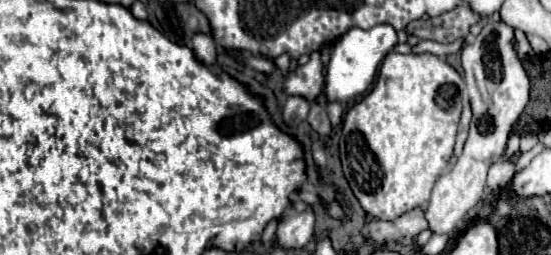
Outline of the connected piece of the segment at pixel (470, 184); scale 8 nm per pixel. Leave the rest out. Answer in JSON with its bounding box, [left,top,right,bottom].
[425,21,529,235]

